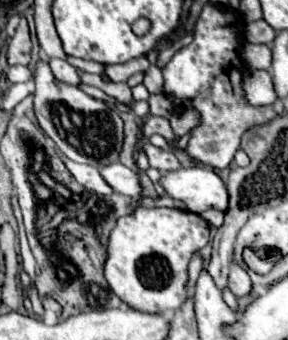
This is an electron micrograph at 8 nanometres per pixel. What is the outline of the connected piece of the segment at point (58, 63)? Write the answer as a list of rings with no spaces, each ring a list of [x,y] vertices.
[[[48,58],[48,64],[50,64],[50,68],[52,68],[52,74],[54,74],[60,82],[66,82],[66,84],[72,84],[72,86],[78,86],[78,84],[80,84],[78,70],[76,70],[74,66],[70,66],[66,60]]]

